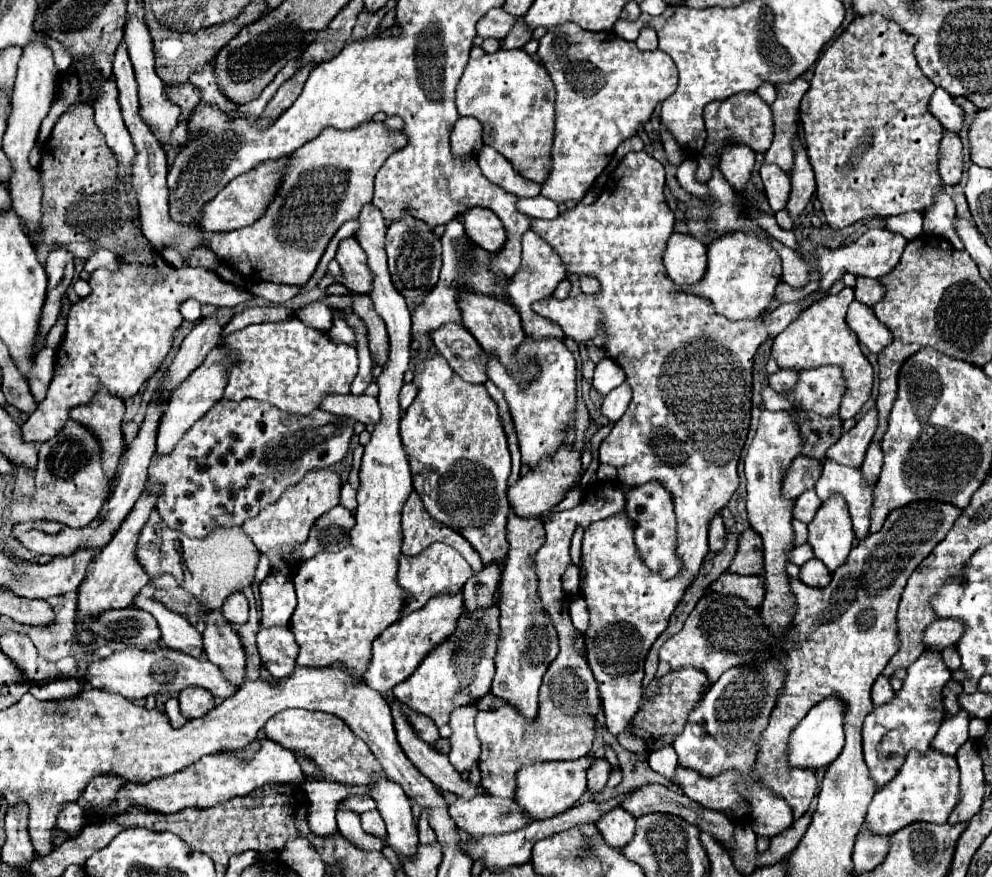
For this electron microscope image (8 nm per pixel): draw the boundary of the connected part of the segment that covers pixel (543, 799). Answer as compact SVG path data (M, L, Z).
M586 755L574 761L550 761L550 763L534 763L526 765L518 771L518 791L516 803L526 809L526 813L534 819L548 819L554 817L570 807L582 797L586 791L586 771L594 765L596 755Z

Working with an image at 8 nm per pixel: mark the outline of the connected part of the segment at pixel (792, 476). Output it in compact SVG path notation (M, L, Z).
M798 455L784 477L782 493L788 499L796 499L806 489L814 489L814 483L820 479L820 473L822 473L822 463L818 459Z

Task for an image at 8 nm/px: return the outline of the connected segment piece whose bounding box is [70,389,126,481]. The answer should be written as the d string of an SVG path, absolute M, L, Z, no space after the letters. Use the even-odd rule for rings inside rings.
M98 389L92 403L78 405L70 409L70 419L82 423L102 447L102 469L110 481L116 479L118 461L122 451L126 449L122 437L122 417L124 417L124 401L110 395L106 389Z

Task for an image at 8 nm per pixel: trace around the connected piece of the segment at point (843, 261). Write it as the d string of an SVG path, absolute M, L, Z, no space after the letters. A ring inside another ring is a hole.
M868 229L852 245L846 245L840 249L818 247L814 251L814 263L820 271L820 289L830 289L832 283L838 281L846 271L860 275L860 277L882 277L882 275L890 273L898 265L906 243L908 241L900 233L892 233L888 229Z

